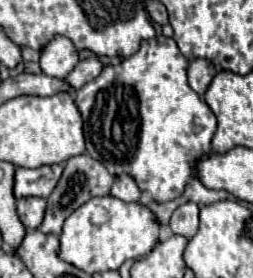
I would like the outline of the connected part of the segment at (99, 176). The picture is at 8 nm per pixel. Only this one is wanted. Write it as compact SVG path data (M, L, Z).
M78 155L78 157L72 157L66 167L64 167L64 173L56 185L56 189L52 191L52 195L48 197L48 207L46 207L46 215L44 215L44 221L40 225L40 231L44 233L52 233L52 235L60 235L60 229L62 229L62 223L64 219L74 211L78 209L80 205L84 205L86 201L90 201L92 197L104 197L110 193L110 187L114 183L114 177L106 171L106 167L100 163L100 161L94 161L90 155Z

